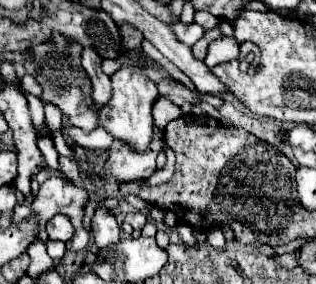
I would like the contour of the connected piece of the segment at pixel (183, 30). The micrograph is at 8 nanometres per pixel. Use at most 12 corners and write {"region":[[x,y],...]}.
{"region":[[195,22],[189,26],[173,24],[175,36],[187,46],[203,36],[203,28]]}

